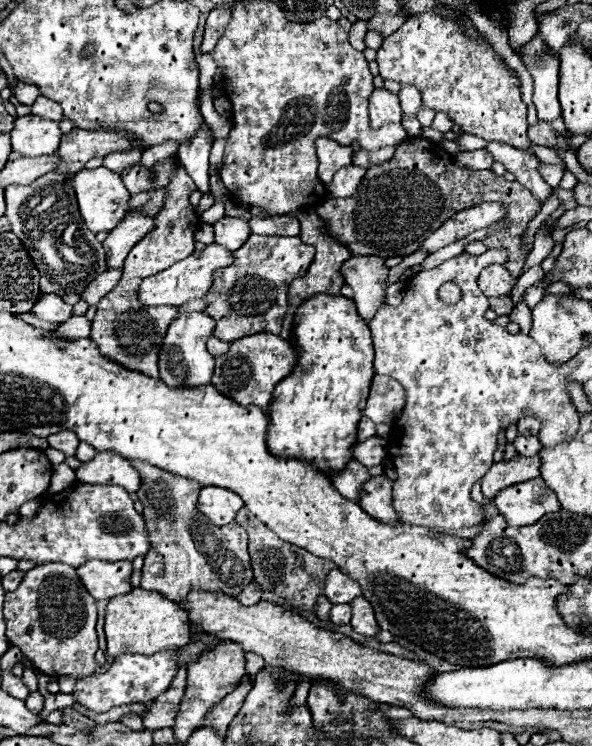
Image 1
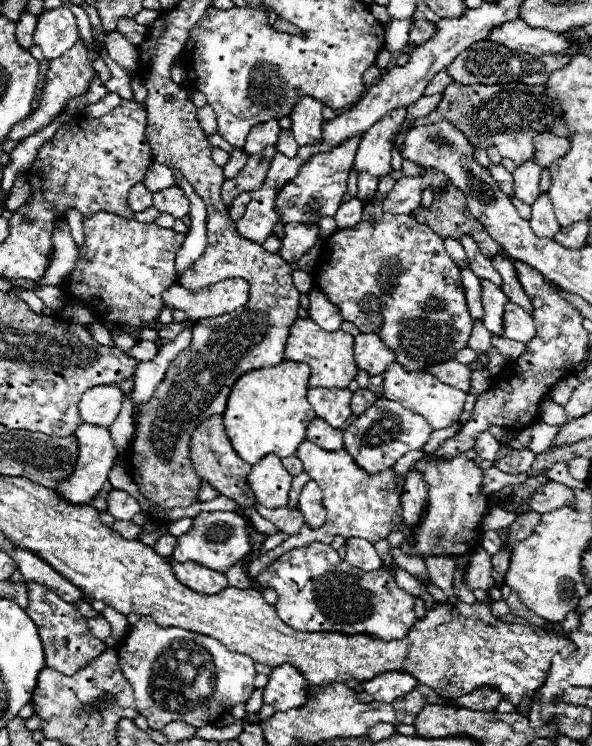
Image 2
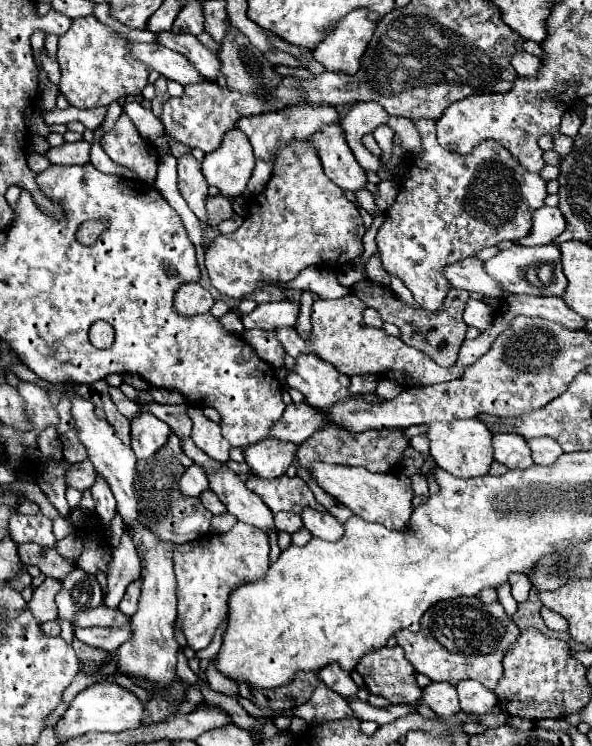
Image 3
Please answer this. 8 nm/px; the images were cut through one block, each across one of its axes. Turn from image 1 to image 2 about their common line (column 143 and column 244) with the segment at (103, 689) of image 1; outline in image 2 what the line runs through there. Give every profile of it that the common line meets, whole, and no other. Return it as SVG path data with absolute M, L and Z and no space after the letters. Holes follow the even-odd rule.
M140 616L140 620L130 626L126 640L122 640L118 648L118 658L122 674L126 676L126 680L130 680L130 686L134 690L136 708L148 720L148 726L152 730L162 730L168 722L174 720L184 720L196 728L208 726L236 704L246 702L256 690L252 684L256 676L252 658L230 652L226 646L210 636L182 628L162 628L150 616Z

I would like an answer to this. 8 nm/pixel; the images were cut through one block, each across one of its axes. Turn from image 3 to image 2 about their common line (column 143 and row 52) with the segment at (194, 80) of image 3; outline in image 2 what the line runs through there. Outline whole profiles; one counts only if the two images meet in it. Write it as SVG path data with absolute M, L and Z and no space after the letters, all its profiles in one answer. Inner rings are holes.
M60 6L40 12L34 30L34 46L38 46L44 52L46 60L58 58L62 52L70 50L76 40L78 26L70 8Z

